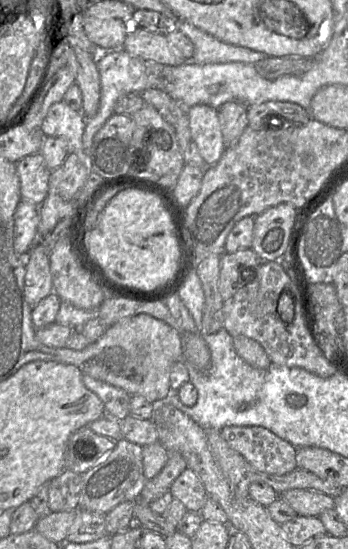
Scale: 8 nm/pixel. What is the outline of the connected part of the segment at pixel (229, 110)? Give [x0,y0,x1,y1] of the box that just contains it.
[218,101,248,150]

